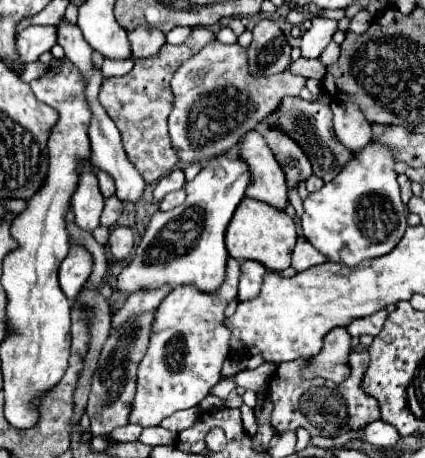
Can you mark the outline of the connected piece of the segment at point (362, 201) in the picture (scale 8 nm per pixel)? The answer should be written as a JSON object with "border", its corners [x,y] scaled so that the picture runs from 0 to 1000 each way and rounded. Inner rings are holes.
{"border":[[[875,306],[828,336],[781,397],[715,437],[715,515],[776,572],[838,585],[856,568],[913,555],[941,528],[960,485],[927,371],[932,358],[932,332],[913,314]]]}

